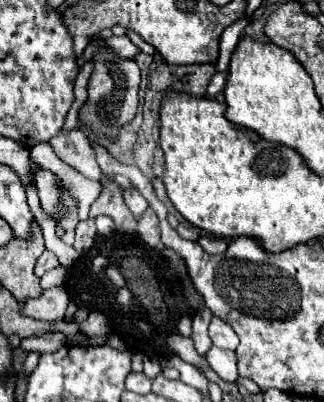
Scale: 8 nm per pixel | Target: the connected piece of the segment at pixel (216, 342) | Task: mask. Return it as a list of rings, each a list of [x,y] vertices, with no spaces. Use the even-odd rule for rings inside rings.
[[[213,318],[209,324],[209,336],[213,346],[217,348],[225,348],[225,350],[235,350],[239,344],[237,334],[231,330],[231,326],[227,326],[221,318]]]

